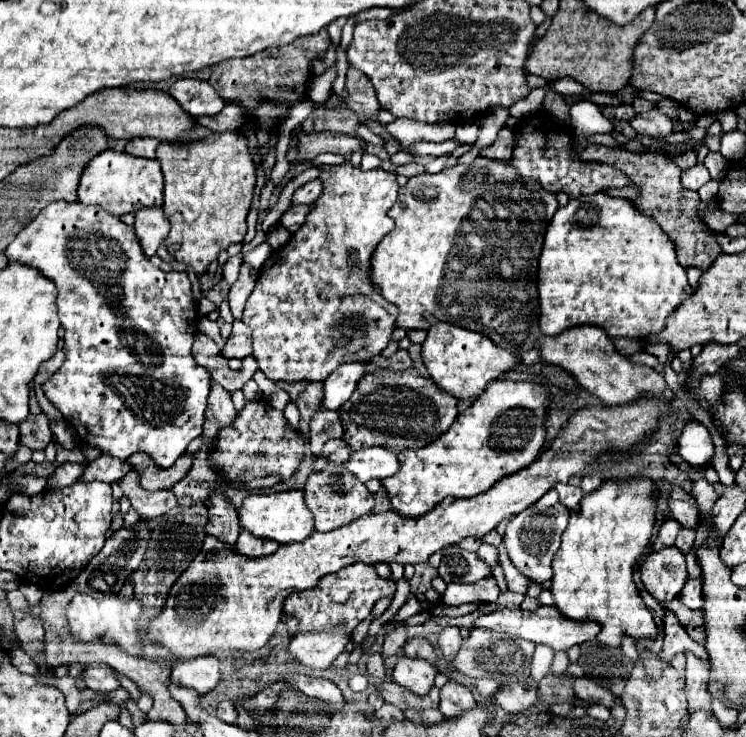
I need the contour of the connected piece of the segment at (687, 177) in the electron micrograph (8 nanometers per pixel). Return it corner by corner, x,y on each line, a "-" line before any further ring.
696,163
694,167
682,171
682,185
684,185
684,189
698,191
708,181
710,181
710,173
708,173
708,169
702,163

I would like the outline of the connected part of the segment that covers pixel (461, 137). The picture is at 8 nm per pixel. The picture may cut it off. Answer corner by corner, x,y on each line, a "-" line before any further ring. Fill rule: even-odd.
466,121
456,127
454,139
460,143
474,143
478,137
478,123
476,121

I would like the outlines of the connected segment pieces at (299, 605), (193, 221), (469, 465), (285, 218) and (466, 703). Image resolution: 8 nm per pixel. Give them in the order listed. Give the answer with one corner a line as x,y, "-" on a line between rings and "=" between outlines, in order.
348,565
330,577
324,577
314,589
290,595
286,599
286,615
294,615
300,621
298,631
326,631
338,623
350,625
354,629
360,621
364,621
378,599
392,597
396,591
396,583
392,579
382,579
376,575
372,565
=
216,133
184,145
160,143
156,159
164,173
162,209
172,225
164,245
168,245
176,261
202,275
222,251
244,241
246,215
256,185
248,141
242,133
=
498,379
490,383
476,401
458,415
458,421
450,427
450,433
444,433
434,445
422,449
406,449
402,457
402,469
390,479
382,479
382,485
392,501
392,509
404,517
420,517
434,509
446,495
452,497
474,497
488,491
500,477
510,475
524,465
530,465
542,451
546,443
546,417
548,417
550,393
544,391
542,383
536,381
510,381
=
310,203
310,205
292,205
284,215
282,215
282,225
290,231
290,233
294,233
302,223
304,223
304,219
306,219
306,215
310,213
314,209
314,203
=
448,681
440,689
440,711
444,717
456,717
458,713
462,713
474,705
476,705
476,699
474,699
472,689
462,683

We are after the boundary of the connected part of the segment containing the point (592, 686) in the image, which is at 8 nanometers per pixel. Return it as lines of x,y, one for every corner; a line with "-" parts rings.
576,677
574,679
574,693
584,701
614,707
614,695
608,689
596,685
590,677

